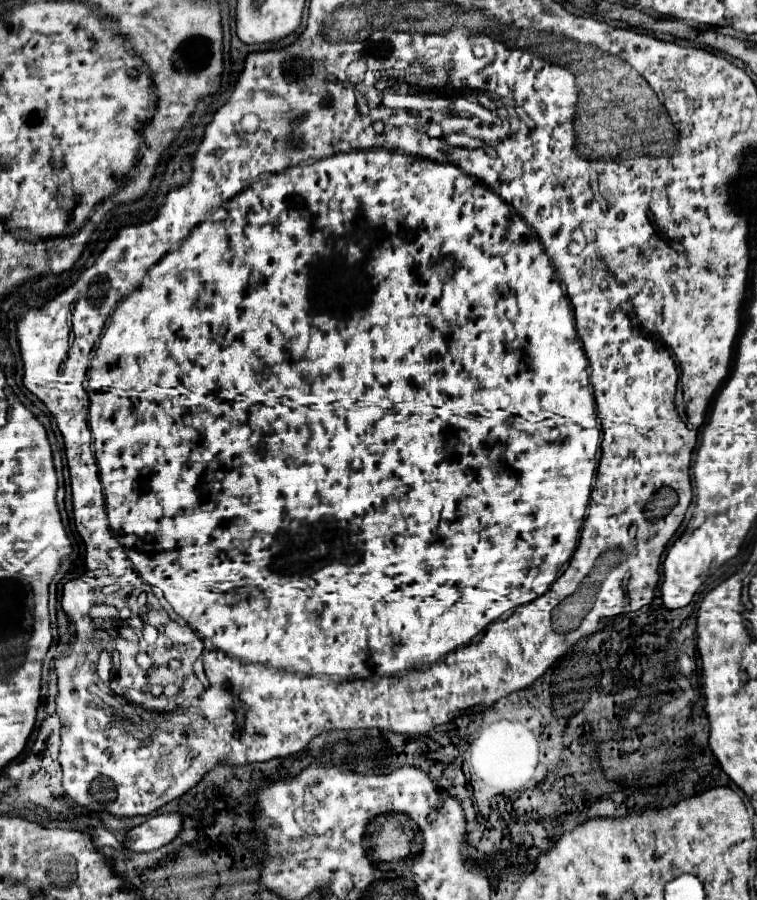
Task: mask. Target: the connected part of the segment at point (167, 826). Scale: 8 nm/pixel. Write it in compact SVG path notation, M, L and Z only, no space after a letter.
M160 814L126 832L124 846L132 852L152 852L172 842L180 830L182 818L176 814Z

